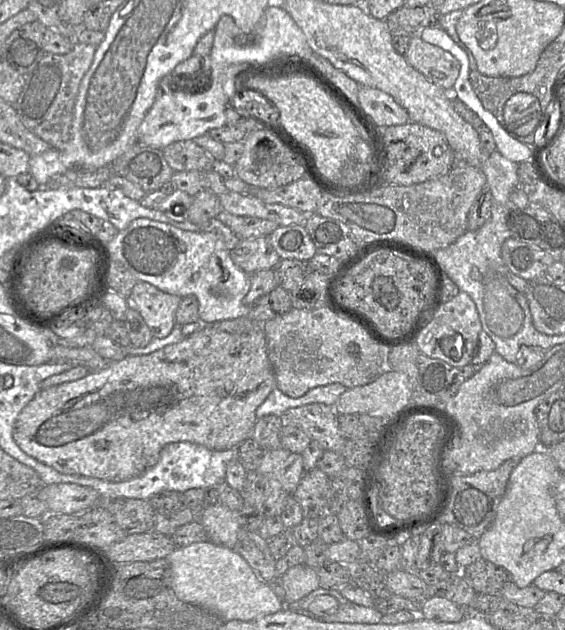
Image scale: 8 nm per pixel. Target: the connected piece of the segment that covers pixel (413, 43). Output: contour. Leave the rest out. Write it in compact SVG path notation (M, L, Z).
M413 35L403 56L428 80L448 92L452 91L460 63L450 52L423 41L419 35Z

